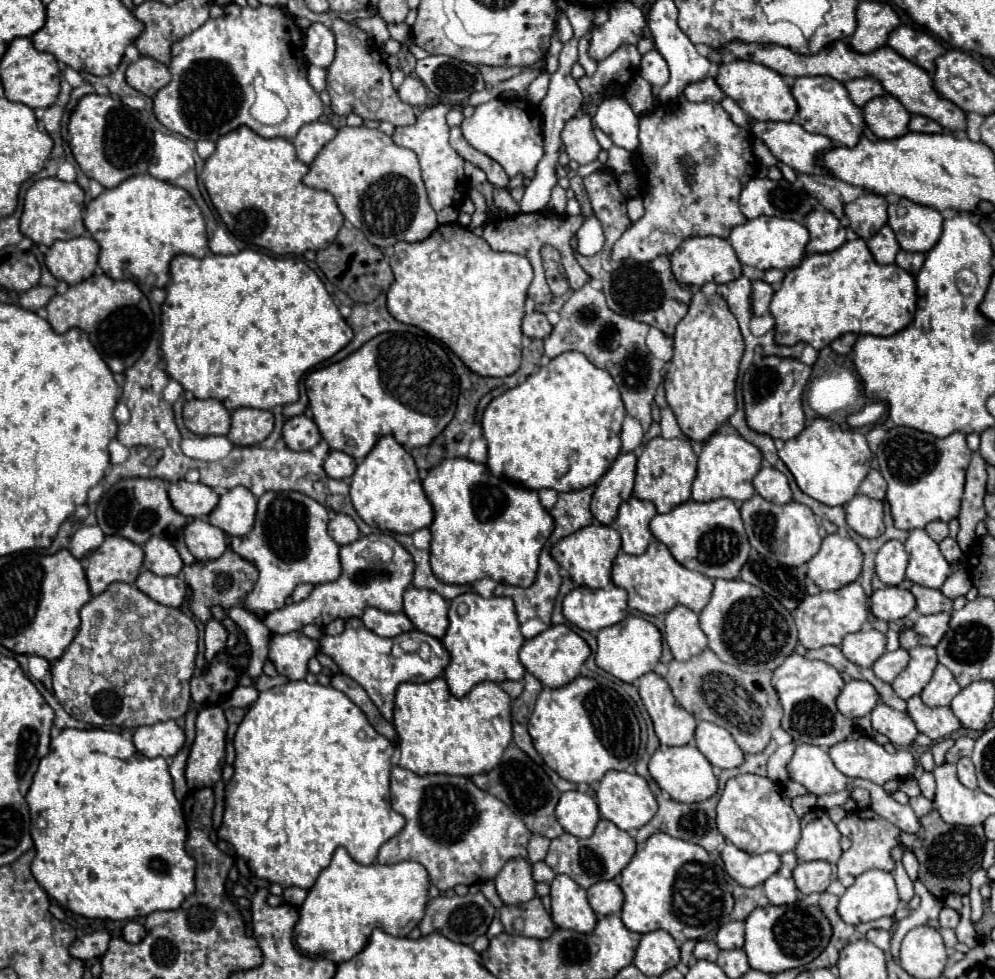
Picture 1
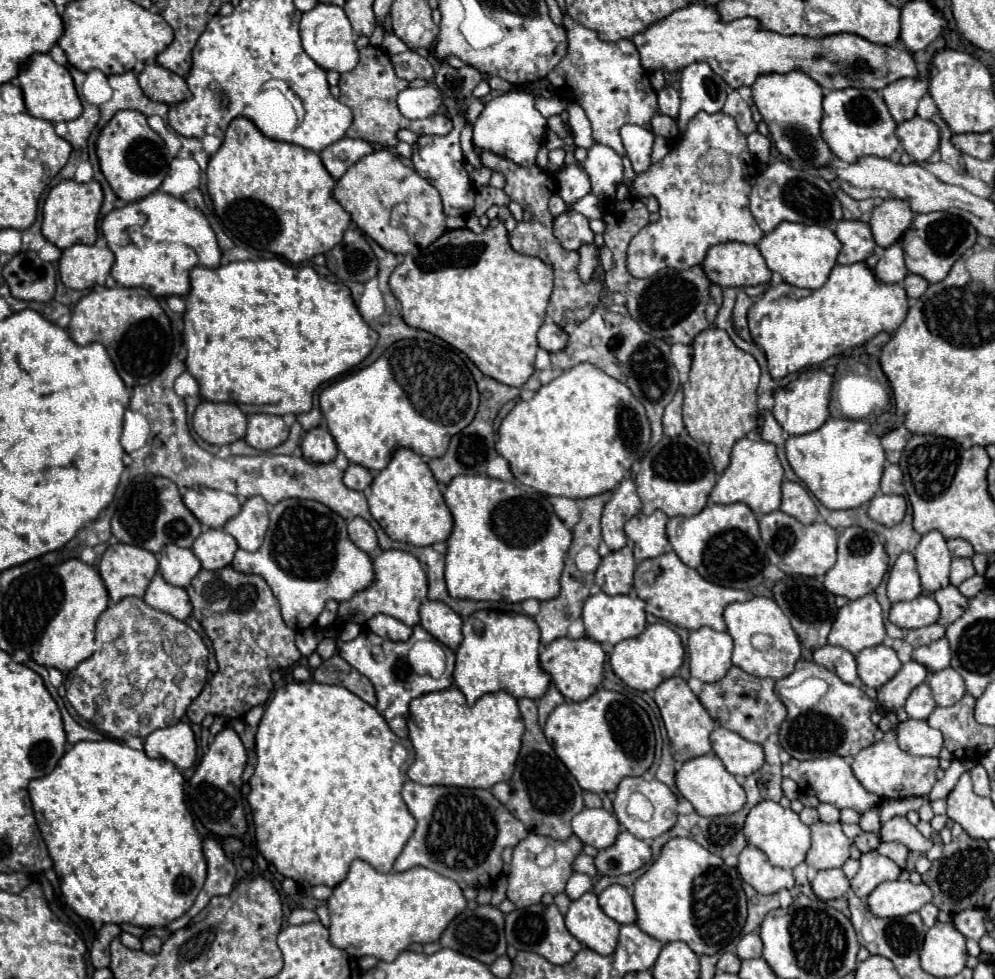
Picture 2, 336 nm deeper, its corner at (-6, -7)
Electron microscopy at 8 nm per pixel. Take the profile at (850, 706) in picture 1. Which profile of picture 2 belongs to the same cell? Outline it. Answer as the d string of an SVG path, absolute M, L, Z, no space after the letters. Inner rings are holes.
M918 661L904 663L902 669L896 673L894 679L890 679L882 689L878 689L878 705L882 711L896 711L904 705L912 689L916 689L920 683L926 681L930 671L926 665Z

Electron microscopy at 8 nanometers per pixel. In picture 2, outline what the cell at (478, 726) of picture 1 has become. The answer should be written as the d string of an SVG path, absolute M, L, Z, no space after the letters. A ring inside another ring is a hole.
M456 687L422 695L410 703L410 741L416 749L416 761L408 769L408 777L420 785L446 785L468 789L490 789L512 777L524 719L518 701L506 693L488 693L472 707L464 701L464 693Z

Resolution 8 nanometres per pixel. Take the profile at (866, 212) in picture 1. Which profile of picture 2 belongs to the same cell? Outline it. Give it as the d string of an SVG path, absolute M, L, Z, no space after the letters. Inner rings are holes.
M886 199L882 205L878 205L872 211L870 227L872 227L874 241L884 249L890 247L912 225L912 219L914 219L914 213L908 201Z

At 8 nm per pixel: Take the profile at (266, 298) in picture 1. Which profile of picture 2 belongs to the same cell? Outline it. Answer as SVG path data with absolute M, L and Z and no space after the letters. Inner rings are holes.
M260 259L260 261L232 261L232 263L228 263L228 265L220 265L220 267L216 267L216 269L208 269L208 267L194 267L192 271L190 271L190 283L192 283L192 289L190 289L190 293L184 297L184 301L186 301L186 313L184 313L184 345L186 345L186 351L188 351L188 357L186 357L186 369L188 369L188 373L198 381L198 385L200 385L200 395L204 397L204 399L208 399L208 401L216 401L216 403L222 403L222 401L230 401L230 403L240 403L240 405L256 405L256 407L268 407L268 413L274 413L274 415L286 415L286 413L294 413L294 415L298 415L298 413L306 413L306 411L310 411L312 409L312 395L314 395L314 391L322 385L322 383L326 383L326 381L330 381L330 379L334 379L334 377L338 377L338 375L342 375L342 373L346 373L348 369L352 369L352 367L356 367L358 363L362 363L368 355L370 355L370 351L376 347L376 341L378 341L378 333L362 319L362 315L358 313L358 309L356 309L356 305L354 305L354 299L352 299L352 293L350 293L350 289L344 285L344 283L330 283L330 281L326 281L324 277L320 277L312 267L298 267L298 265L290 265L290 263L286 263L286 261L282 261L282 259Z

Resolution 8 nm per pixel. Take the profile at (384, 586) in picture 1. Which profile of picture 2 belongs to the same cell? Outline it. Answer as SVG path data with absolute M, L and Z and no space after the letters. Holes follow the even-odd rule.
M390 549L374 559L374 573L376 573L376 581L368 589L356 593L352 599L340 603L338 619L332 625L334 629L340 629L348 621L364 625L368 619L372 619L378 613L400 619L402 623L406 623L410 627L420 623L418 611L420 611L420 605L428 599L426 597L428 595L428 581L426 581L426 573L424 573L422 563L406 551Z

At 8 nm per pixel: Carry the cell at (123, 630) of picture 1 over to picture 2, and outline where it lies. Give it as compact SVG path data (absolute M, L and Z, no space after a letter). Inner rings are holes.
M126 597L116 605L110 605L96 625L96 651L82 661L76 669L66 673L66 697L74 711L98 731L116 739L124 735L146 737L156 729L178 723L188 705L200 695L208 677L208 649L200 635L184 621L170 617L158 609L152 609L140 597Z

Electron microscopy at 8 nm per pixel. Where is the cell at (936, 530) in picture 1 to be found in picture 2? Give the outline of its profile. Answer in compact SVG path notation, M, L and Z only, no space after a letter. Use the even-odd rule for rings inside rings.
M948 539L948 549L952 557L972 557L974 555L974 547L964 539Z

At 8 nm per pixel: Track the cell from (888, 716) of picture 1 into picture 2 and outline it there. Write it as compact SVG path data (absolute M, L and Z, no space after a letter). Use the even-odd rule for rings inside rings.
M908 719L904 723L898 723L898 745L902 751L910 755L928 755L938 757L942 749L942 733L932 729L926 721L914 721Z

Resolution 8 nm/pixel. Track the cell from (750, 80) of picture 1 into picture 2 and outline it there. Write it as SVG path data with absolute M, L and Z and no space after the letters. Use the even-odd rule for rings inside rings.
M792 71L786 75L770 73L756 79L752 85L752 99L770 129L770 137L776 149L788 159L796 161L802 167L830 167L832 151L828 143L822 139L820 121L822 121L822 87L800 71Z

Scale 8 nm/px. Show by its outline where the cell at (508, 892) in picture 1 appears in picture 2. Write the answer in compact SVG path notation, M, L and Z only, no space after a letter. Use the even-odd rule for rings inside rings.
M530 833L526 839L522 839L516 847L514 847L514 855L512 855L512 865L510 865L510 873L508 873L508 899L518 907L518 909L524 909L524 907L530 907L530 905L536 905L540 903L542 895L544 893L550 893L550 895L556 895L556 893L562 893L564 887L566 887L566 881L568 877L574 873L572 871L572 861L576 855L582 853L582 847L584 843L576 837L576 835L570 835L568 841L556 841L552 837L540 837L540 835L534 835ZM546 845L552 845L556 849L556 863L550 865L550 867L538 867L534 861L532 861L532 853L540 853Z

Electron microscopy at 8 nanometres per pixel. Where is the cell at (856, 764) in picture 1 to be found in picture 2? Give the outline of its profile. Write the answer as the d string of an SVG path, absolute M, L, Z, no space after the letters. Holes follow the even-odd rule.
M896 729L884 733L884 739L872 747L862 749L854 757L854 775L860 779L866 791L880 795L882 799L906 799L906 797L924 797L936 783L936 757L914 757L904 753L896 741Z

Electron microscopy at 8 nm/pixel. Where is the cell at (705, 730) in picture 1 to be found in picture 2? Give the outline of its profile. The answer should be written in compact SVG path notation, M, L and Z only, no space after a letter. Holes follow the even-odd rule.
M716 727L710 735L714 753L722 759L724 767L732 775L752 775L764 765L764 751L762 745L746 741L738 733L726 729L726 727Z

